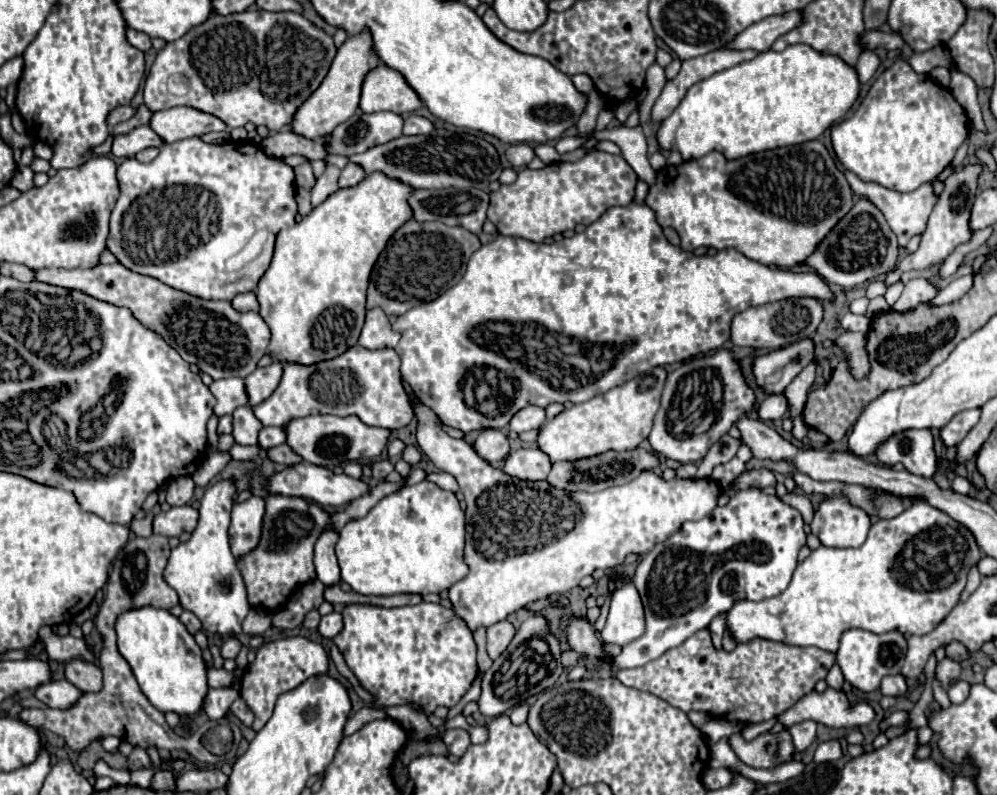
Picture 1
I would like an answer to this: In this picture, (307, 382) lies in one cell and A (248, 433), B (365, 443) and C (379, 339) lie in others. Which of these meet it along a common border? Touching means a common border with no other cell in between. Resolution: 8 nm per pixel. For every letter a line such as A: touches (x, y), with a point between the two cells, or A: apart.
A: touches (256, 417)
B: touches (340, 416)
C: touches (373, 349)

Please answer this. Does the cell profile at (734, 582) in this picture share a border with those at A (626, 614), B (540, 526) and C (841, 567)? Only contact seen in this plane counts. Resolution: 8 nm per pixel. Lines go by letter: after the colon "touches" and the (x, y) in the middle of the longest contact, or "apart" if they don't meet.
A: touches (644, 614)
B: touches (677, 531)
C: touches (767, 597)

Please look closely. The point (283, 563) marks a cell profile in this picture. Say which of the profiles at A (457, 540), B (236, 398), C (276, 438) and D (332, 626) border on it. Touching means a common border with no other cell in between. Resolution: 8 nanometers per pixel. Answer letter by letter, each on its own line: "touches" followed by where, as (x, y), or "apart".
A: touches (371, 508)
B: apart
C: apart
D: apart

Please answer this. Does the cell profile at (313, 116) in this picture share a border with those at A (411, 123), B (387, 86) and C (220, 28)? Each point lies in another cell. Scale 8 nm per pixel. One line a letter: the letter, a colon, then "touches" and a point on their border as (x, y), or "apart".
A: apart
B: touches (362, 85)
C: touches (316, 88)

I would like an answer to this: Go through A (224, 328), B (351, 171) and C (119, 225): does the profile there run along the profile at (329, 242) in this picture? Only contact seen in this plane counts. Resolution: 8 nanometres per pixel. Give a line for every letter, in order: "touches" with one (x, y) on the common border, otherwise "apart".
A: touches (268, 327)
B: touches (355, 184)
C: touches (272, 254)

